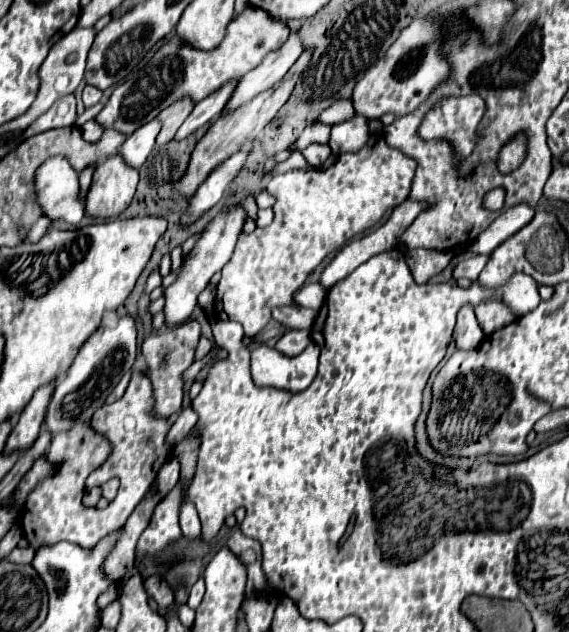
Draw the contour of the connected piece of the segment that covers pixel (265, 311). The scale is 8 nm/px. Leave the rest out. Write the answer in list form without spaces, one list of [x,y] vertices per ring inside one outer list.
[[[371,133],[363,149],[359,149],[357,153],[341,153],[335,159],[335,163],[327,169],[309,169],[309,171],[291,169],[287,173],[281,173],[279,177],[273,177],[267,183],[267,191],[277,197],[277,203],[273,207],[275,219],[269,227],[263,229],[257,227],[251,235],[245,233],[239,235],[235,253],[229,259],[229,263],[223,267],[223,277],[217,285],[217,301],[215,301],[217,313],[223,319],[241,323],[249,339],[253,339],[271,321],[273,307],[275,307],[273,319],[279,321],[281,325],[295,329],[309,329],[317,313],[299,305],[289,305],[293,301],[293,295],[305,283],[307,275],[315,271],[331,251],[343,247],[355,235],[365,233],[379,221],[379,217],[383,217],[383,213],[395,209],[405,199],[409,199],[415,169],[417,169],[417,161],[413,157],[405,155],[399,149],[389,147],[381,133]]]

